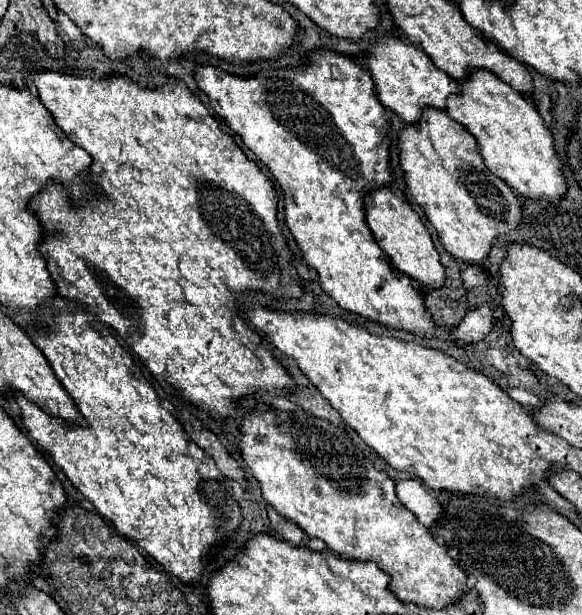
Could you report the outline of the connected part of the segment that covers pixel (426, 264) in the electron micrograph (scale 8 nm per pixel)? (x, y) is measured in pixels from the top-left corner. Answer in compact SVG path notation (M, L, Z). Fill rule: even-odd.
M389 188L373 190L365 198L365 214L367 214L367 224L375 236L375 242L391 258L393 266L399 272L425 284L427 288L443 288L445 268L439 260L439 252L435 250L431 234L421 222L419 214L405 200L397 198Z

